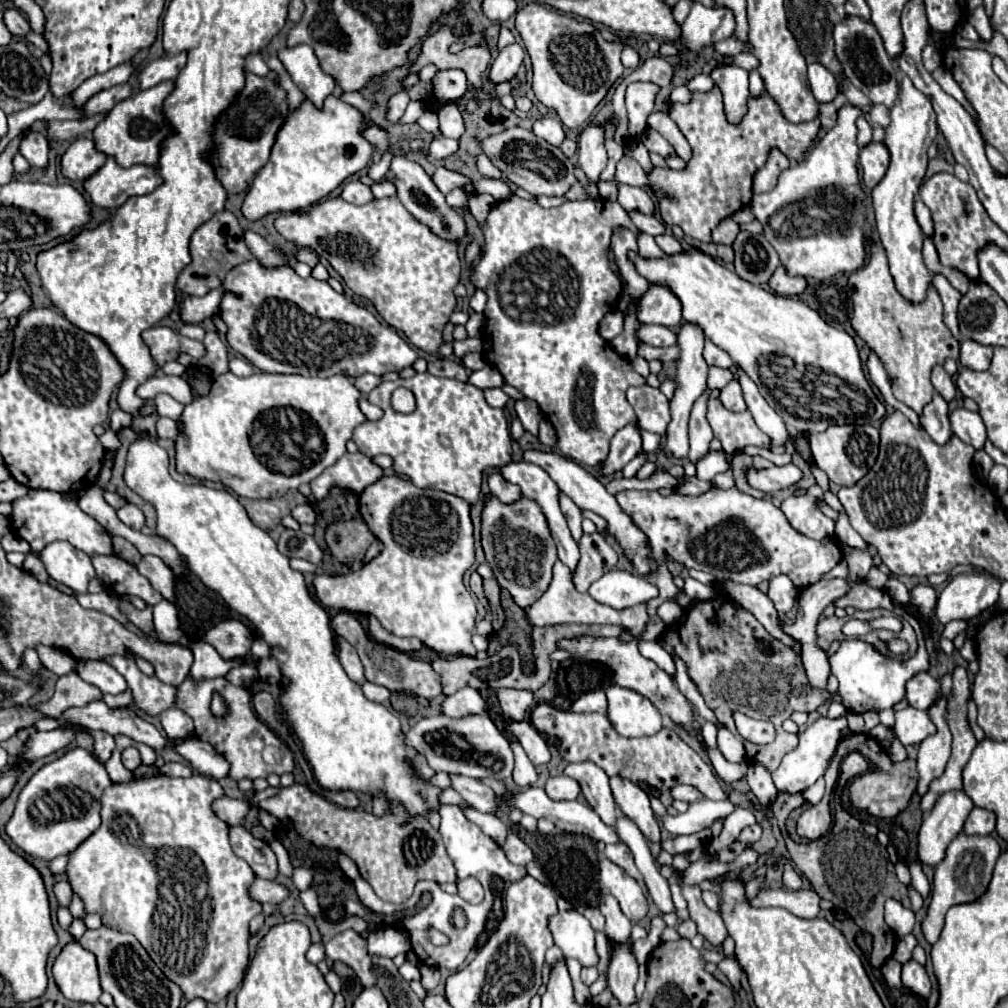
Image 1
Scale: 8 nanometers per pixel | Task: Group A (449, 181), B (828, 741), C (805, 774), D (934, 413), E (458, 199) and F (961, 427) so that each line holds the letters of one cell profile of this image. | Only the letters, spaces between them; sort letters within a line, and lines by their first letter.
A
B C
D
E
F

